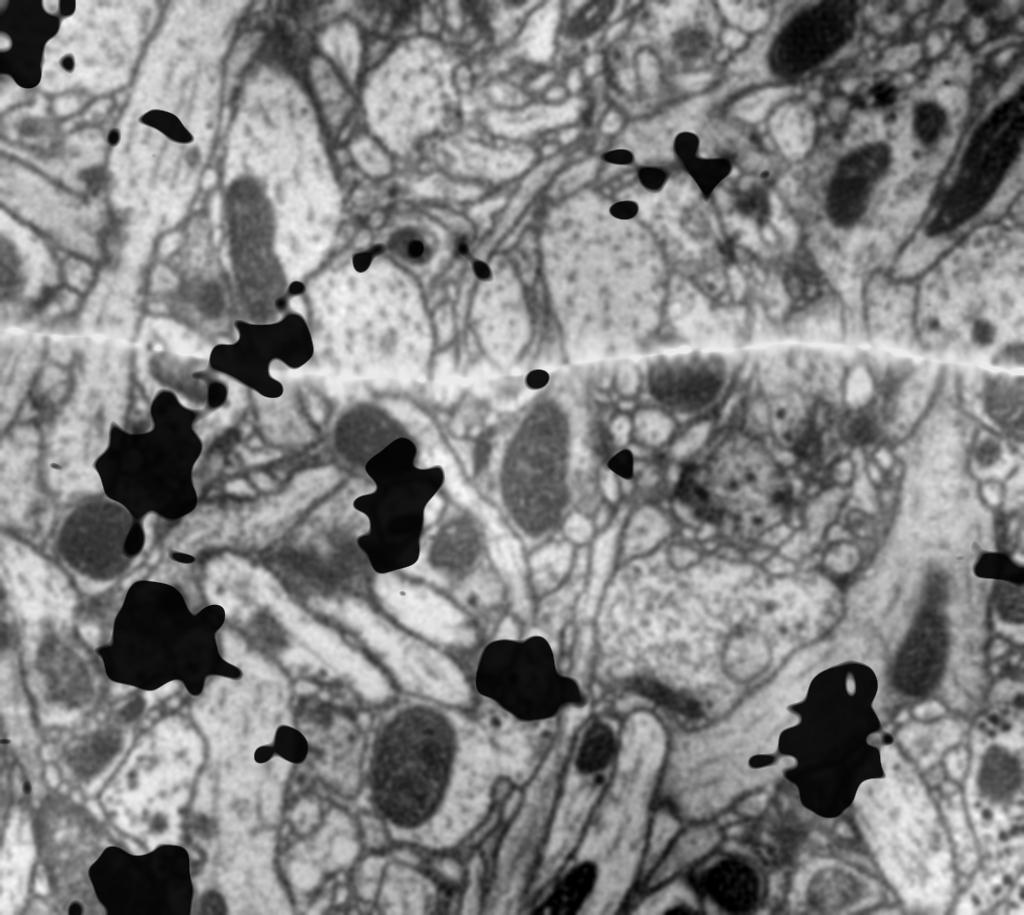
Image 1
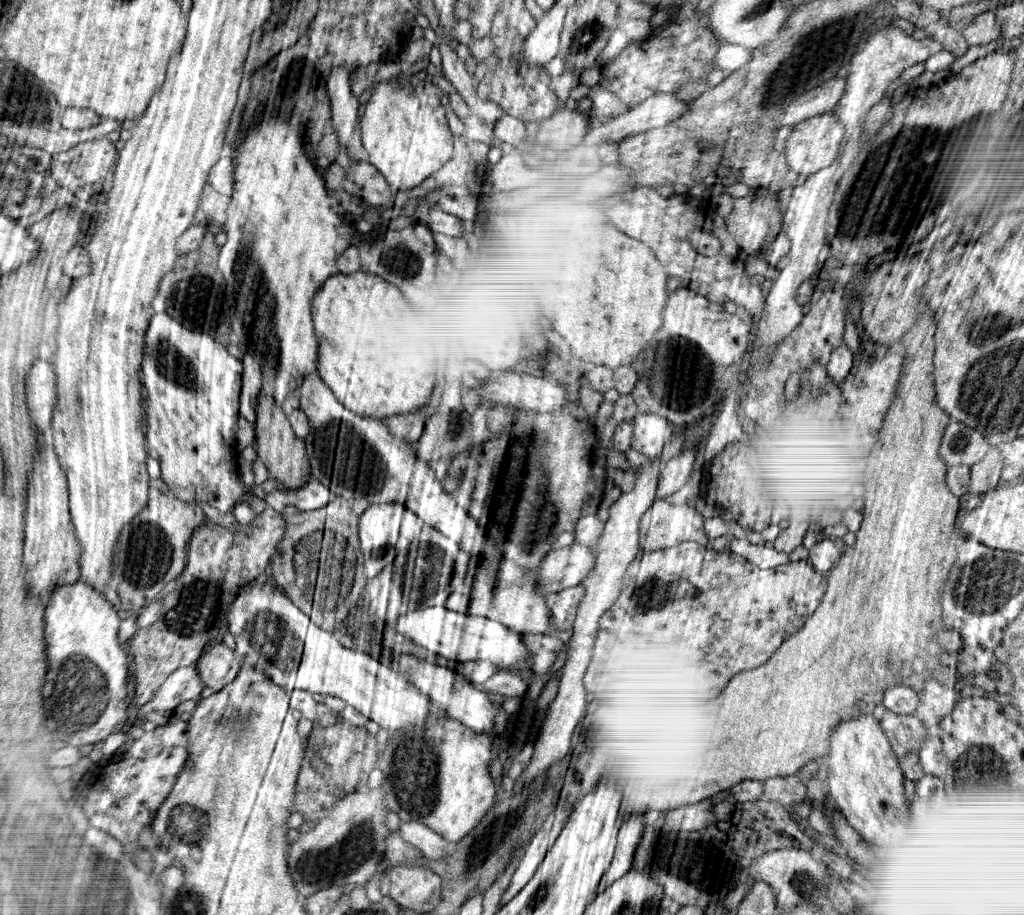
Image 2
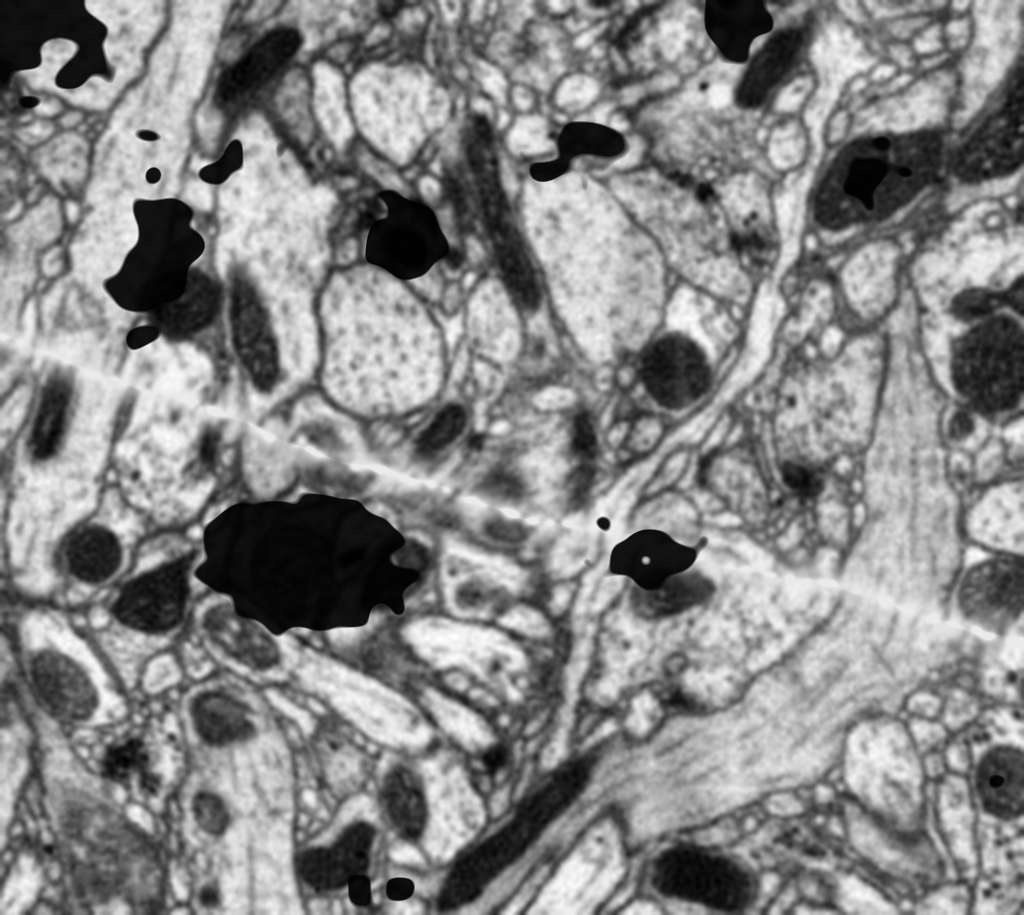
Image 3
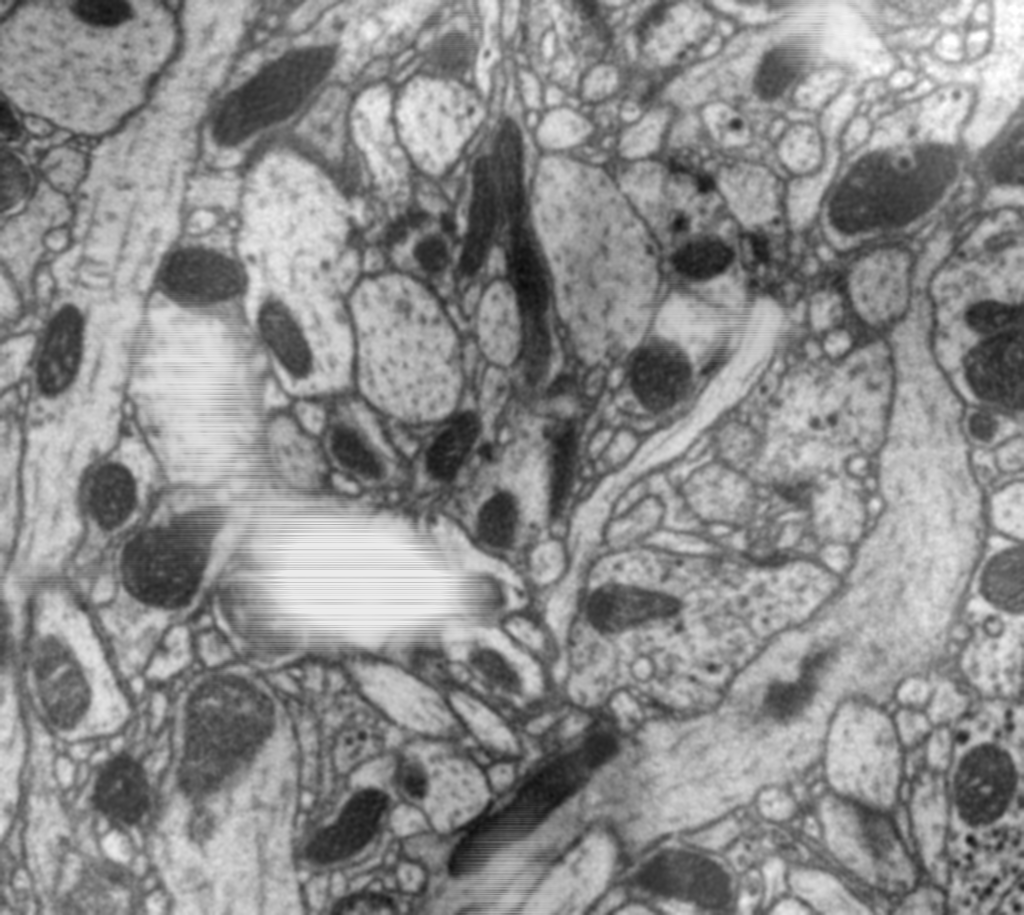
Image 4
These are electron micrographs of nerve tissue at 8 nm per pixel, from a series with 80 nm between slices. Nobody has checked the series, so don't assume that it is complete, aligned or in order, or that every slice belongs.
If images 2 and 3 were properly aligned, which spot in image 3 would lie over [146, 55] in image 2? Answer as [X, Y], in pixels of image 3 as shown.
[121, 41]

